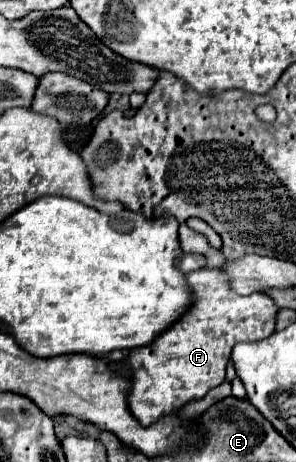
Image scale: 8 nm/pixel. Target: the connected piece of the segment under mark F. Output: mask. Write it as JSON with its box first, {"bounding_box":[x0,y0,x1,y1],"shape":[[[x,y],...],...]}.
{"bounding_box":[123,269,279,425],"shape":[[[199,269],[185,273],[185,281],[191,289],[193,301],[187,311],[159,337],[155,337],[149,345],[133,349],[123,363],[131,369],[131,389],[127,393],[127,403],[133,417],[143,425],[151,425],[161,417],[181,409],[189,401],[197,401],[207,395],[209,389],[217,387],[225,379],[225,365],[231,357],[233,345],[241,341],[261,341],[275,331],[275,315],[279,307],[265,295],[265,293],[251,293],[251,295],[237,295],[221,269]]]}

